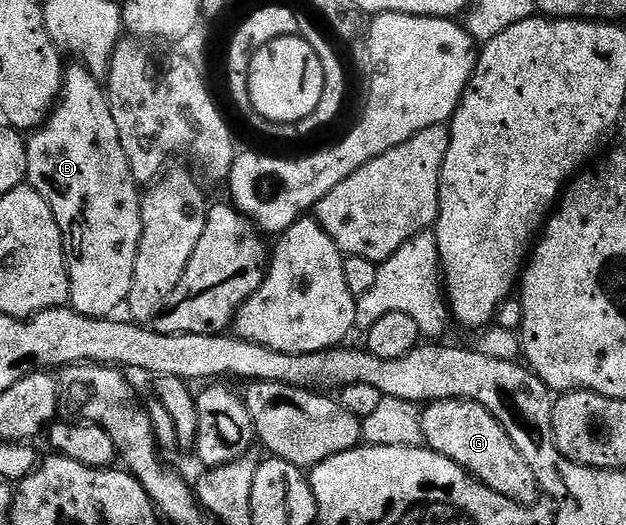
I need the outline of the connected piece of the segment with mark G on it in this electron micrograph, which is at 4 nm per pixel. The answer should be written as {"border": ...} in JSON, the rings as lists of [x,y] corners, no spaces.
{"border":[[[435,400],[421,409],[425,447],[436,454],[456,462],[466,473],[491,488],[496,494],[508,498],[525,508],[534,508],[538,496],[543,495],[528,462],[520,458],[520,450],[512,446],[512,438],[504,434],[504,426],[471,400]]]}

